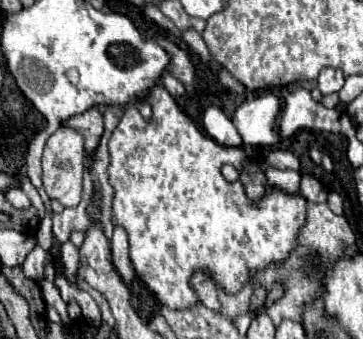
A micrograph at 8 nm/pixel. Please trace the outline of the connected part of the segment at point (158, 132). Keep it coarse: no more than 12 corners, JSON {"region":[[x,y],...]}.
{"region":[[162,85],[108,143],[112,223],[170,309],[296,249],[302,195],[258,203]]}

